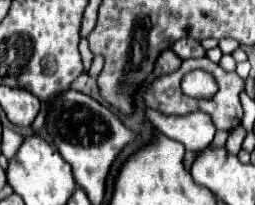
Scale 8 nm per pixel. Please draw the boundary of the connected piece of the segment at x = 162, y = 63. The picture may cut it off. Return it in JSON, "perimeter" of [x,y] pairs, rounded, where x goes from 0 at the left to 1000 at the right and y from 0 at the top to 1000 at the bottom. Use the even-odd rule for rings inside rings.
{"perimeter":[[[643,244],[612,302],[612,332],[604,332],[604,371],[643,371],[643,361],[667,361],[682,341],[698,341],[714,312],[714,293],[698,273],[682,273],[675,244]]]}

